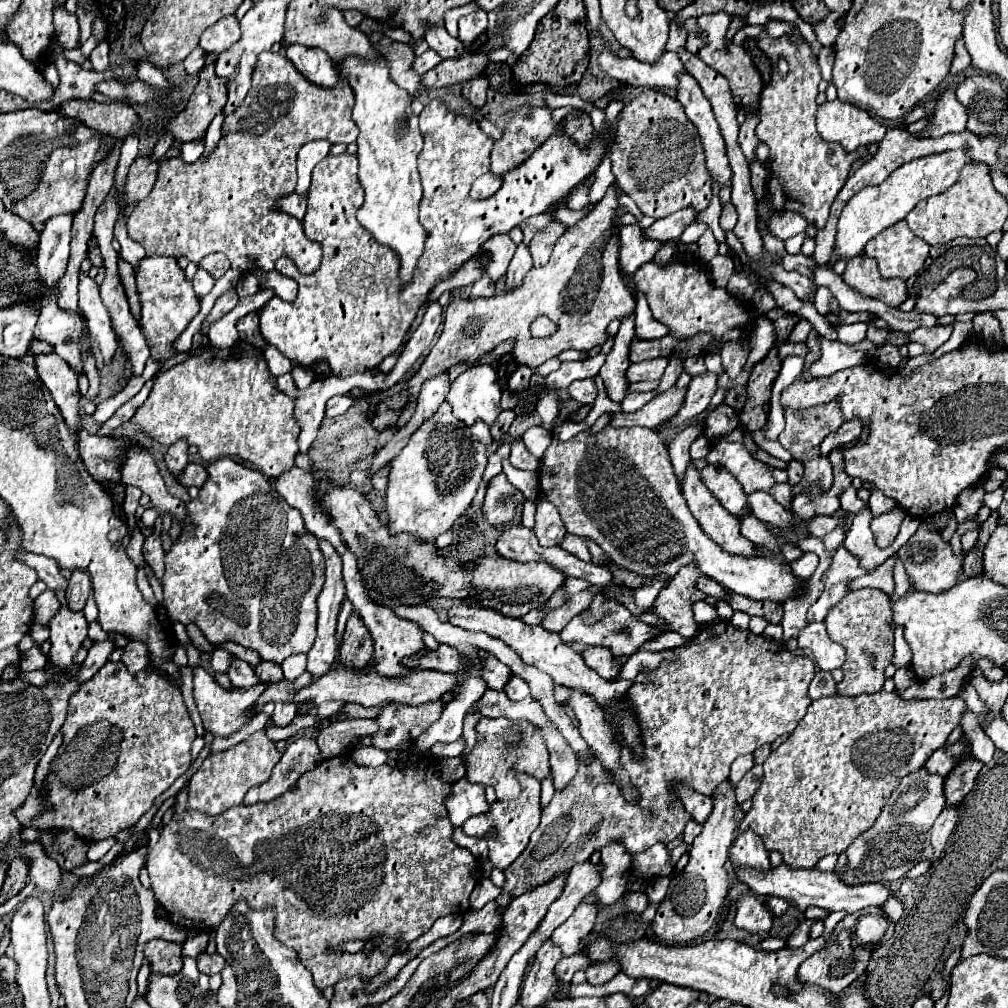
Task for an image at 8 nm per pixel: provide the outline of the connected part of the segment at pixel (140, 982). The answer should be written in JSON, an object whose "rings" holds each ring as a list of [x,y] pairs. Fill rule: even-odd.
{"rings":[[[144,960],[144,963],[138,973],[137,976],[137,996],[138,998],[143,998],[147,992],[148,988],[148,978],[150,975],[150,967],[149,962],[147,960]]]}

